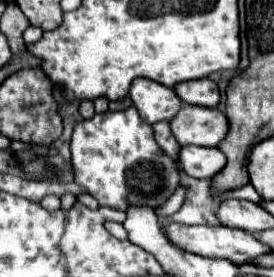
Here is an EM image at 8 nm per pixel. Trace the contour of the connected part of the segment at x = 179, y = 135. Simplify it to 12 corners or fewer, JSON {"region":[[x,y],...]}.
{"region":[[190,106],[170,122],[180,146],[218,146],[228,118]]}

